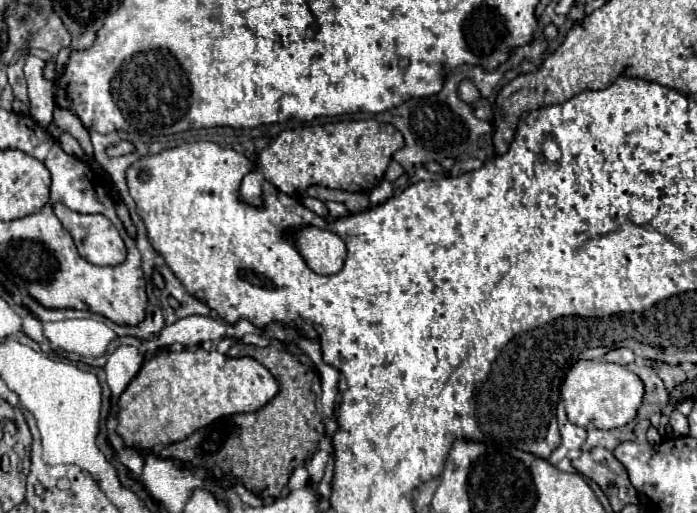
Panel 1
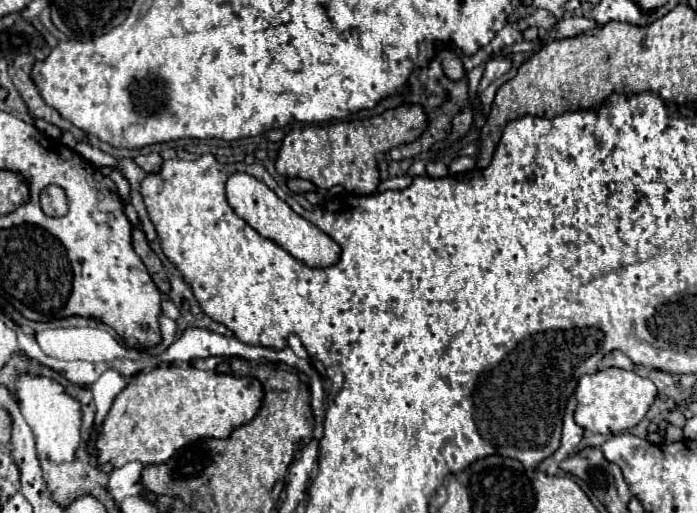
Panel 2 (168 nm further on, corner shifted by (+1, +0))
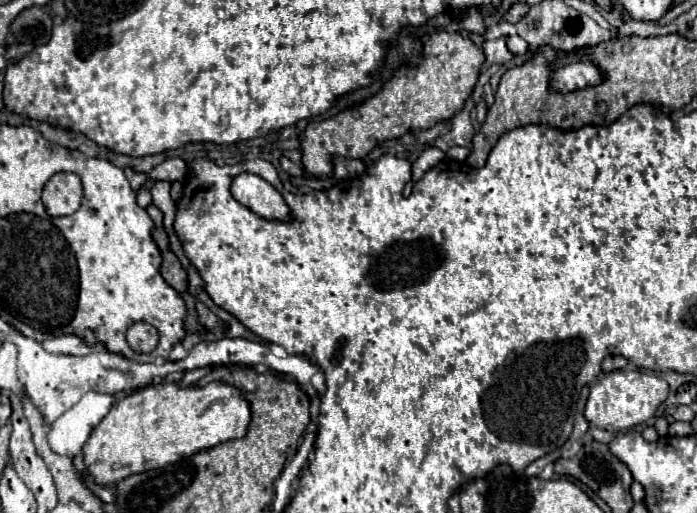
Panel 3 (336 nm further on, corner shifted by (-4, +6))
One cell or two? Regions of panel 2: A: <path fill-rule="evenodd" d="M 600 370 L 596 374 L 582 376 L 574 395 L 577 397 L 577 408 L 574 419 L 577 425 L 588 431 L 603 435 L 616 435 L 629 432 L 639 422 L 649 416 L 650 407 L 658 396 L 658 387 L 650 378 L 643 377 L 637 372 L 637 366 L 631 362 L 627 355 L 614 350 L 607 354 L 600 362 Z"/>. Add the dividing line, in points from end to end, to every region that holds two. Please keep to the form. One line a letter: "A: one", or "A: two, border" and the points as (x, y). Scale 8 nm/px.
A: two, border (601, 368), (614, 366), (635, 370)

